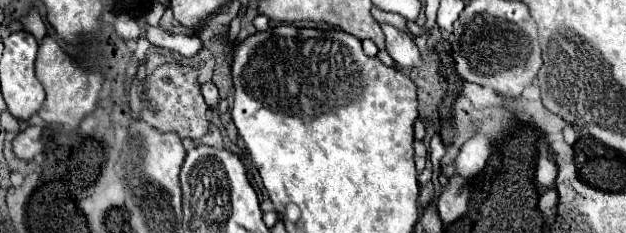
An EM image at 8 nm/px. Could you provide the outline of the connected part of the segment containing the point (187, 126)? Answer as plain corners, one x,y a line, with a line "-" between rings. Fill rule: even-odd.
177,62
163,64
155,68
145,78
145,96
147,96
147,108
141,112
141,118
155,126
161,132
177,132
181,138
201,138
209,130
207,120
207,104
201,96
199,82
197,82
197,68
195,66
183,66

